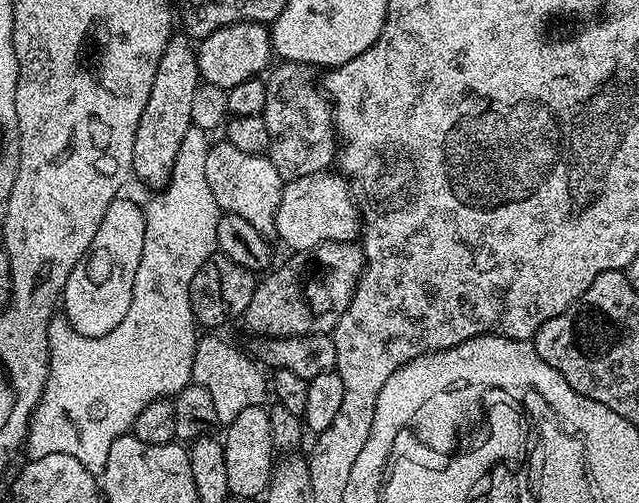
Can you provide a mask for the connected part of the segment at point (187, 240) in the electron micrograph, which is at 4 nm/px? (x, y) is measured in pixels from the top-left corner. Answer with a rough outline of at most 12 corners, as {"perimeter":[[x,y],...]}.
{"perimeter":[[208,135],[144,205],[127,318],[50,320],[30,457],[104,473],[111,442],[193,379],[189,287],[218,251]]}

